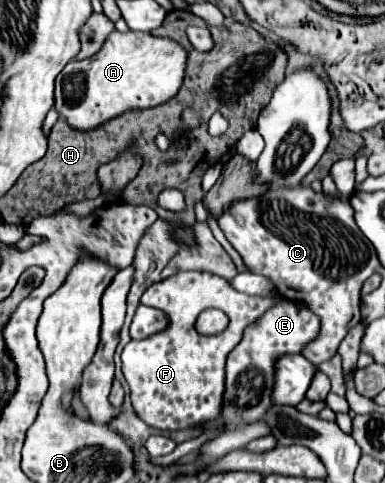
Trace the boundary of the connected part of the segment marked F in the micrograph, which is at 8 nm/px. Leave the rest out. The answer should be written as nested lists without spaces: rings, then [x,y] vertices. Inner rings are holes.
[[[179,271],[167,279],[153,283],[149,289],[145,289],[140,302],[149,305],[149,307],[163,309],[169,315],[171,323],[165,331],[161,331],[153,337],[147,337],[143,341],[129,341],[121,353],[123,375],[125,375],[129,389],[131,389],[131,403],[133,403],[135,413],[147,425],[161,429],[161,431],[179,431],[179,429],[187,429],[193,425],[211,425],[213,421],[217,423],[217,419],[221,417],[221,409],[223,409],[227,355],[241,341],[243,329],[247,325],[251,325],[255,319],[259,319],[261,313],[265,313],[275,303],[275,297],[253,297],[253,295],[239,293],[229,285],[229,281],[225,281],[223,277],[211,275],[207,271]],[[207,307],[217,307],[227,313],[229,325],[223,333],[201,335],[195,329],[195,321],[197,321],[199,313]]]

